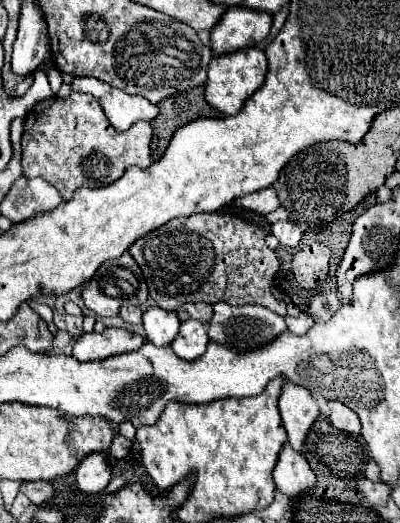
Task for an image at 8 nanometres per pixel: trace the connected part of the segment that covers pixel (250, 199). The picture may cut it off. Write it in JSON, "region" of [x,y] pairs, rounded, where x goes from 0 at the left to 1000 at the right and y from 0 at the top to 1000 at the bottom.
{"region":[[[675,356],[675,359],[660,359],[650,367],[635,367],[635,371],[620,371],[620,375],[605,375],[605,379],[580,382],[580,394],[585,398],[610,398],[610,402],[625,402],[625,405],[640,405],[650,413],[665,413],[665,409],[685,405],[700,394],[700,386],[695,386],[690,363]]]}

